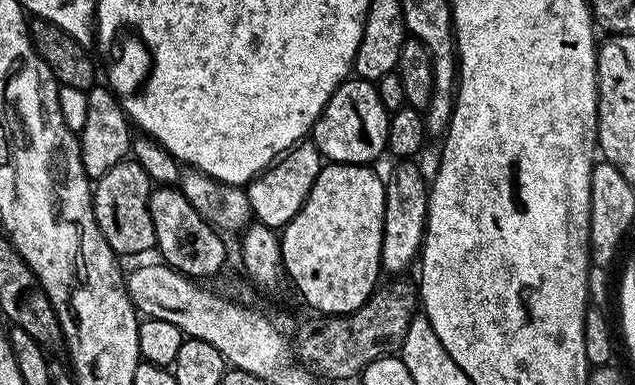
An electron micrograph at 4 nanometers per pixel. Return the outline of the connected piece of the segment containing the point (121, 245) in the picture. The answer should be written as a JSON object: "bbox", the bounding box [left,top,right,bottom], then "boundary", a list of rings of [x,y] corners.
{"bbox":[92,158,156,257],"boundary":[[[135,158],[118,162],[114,170],[106,170],[106,174],[102,174],[102,178],[95,181],[92,205],[98,230],[102,230],[112,251],[121,257],[140,256],[148,251],[151,253],[156,247],[154,222],[150,219],[148,205],[153,187],[152,179],[148,177],[148,168],[140,165]]]}

